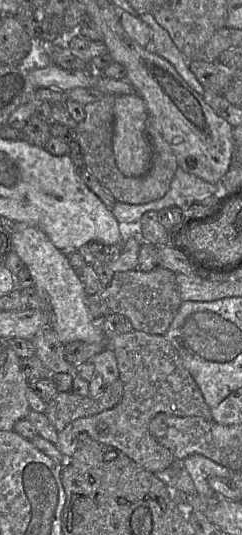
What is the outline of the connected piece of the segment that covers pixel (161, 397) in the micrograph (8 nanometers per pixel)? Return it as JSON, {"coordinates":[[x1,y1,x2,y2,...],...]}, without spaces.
{"coordinates":[[134,329,127,333,107,335,107,346,115,354,119,380,124,386,123,397,111,409,69,423,58,433,55,445,66,458,71,458,77,449,79,436,86,433,97,442,118,448,146,470,159,473,174,465,176,459,169,449,151,435,149,425,154,416,166,413,213,420,211,410,193,377,184,367,177,350,164,335]]}

